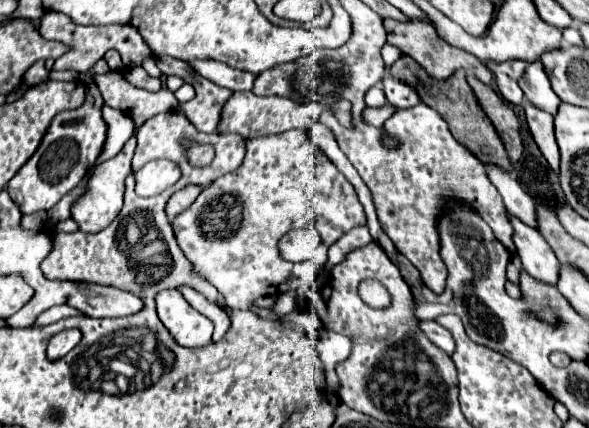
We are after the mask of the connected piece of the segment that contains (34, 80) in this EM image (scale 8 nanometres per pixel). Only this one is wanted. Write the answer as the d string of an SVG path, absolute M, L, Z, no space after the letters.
M36 61L24 74L23 82L28 86L37 85L49 78L49 71L45 67L45 61Z

